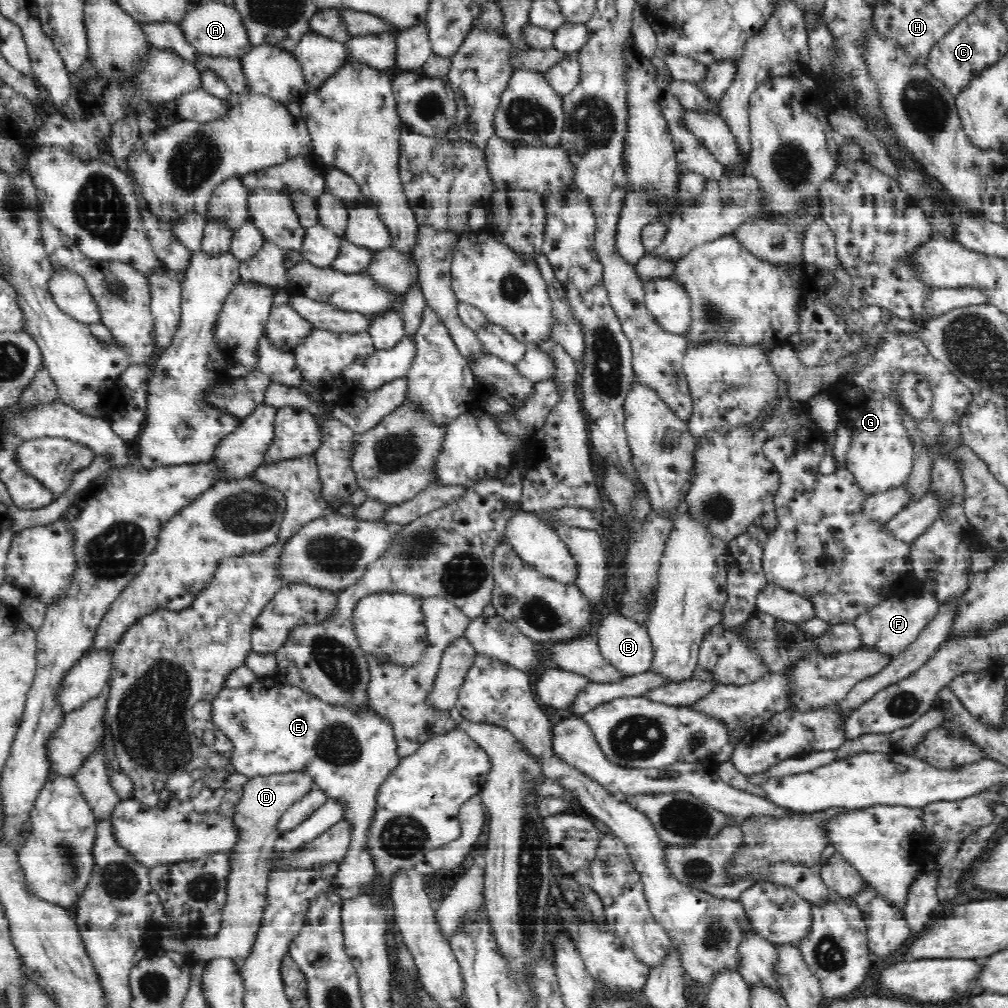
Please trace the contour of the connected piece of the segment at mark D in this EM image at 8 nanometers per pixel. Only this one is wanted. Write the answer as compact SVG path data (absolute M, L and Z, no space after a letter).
M302 772L249 777L236 805L236 814L233 816L240 838L234 849L228 850L230 874L228 874L227 899L222 909L222 922L218 934L214 938L201 940L178 939L171 929L163 929L158 931L157 935L164 951L171 950L203 962L209 962L215 958L242 961L249 957L257 942L258 930L261 930L262 914L265 914L269 906L269 902L266 901L266 884L268 884L268 872L270 872L270 854L274 851L275 842L278 840L278 821L290 806L308 794L313 783L311 777Z

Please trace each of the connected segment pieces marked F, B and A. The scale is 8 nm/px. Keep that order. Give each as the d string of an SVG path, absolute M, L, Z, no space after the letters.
M913 590L905 598L891 598L878 606L872 607L868 612L861 614L854 620L861 638L862 649L877 650L878 653L887 655L887 658L897 657L908 645L912 644L922 630L934 620L939 610L939 603L930 594Z
M609 613L597 627L599 652L603 658L618 671L618 674L626 677L646 673L652 666L653 649L647 626L638 624L620 613Z
M198 1L186 10L179 28L182 29L186 41L198 54L208 56L229 57L241 59L253 48L248 39L246 27L235 6L220 1Z

